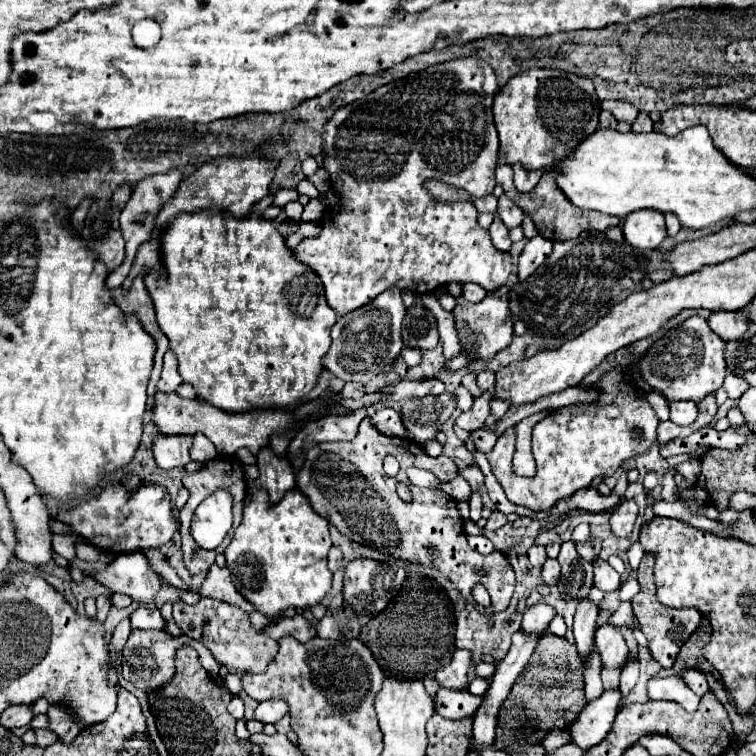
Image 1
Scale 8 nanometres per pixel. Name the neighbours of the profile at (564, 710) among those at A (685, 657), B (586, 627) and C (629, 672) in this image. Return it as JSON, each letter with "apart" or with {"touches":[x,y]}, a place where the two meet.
{"A":"apart","B":{"touches":[577,652]},"C":"apart"}

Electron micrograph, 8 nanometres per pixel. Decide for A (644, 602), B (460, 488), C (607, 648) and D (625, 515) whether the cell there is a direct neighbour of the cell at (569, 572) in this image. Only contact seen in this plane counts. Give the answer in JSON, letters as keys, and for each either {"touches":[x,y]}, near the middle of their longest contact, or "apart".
{"A":"apart","B":"apart","C":"apart","D":"apart"}

